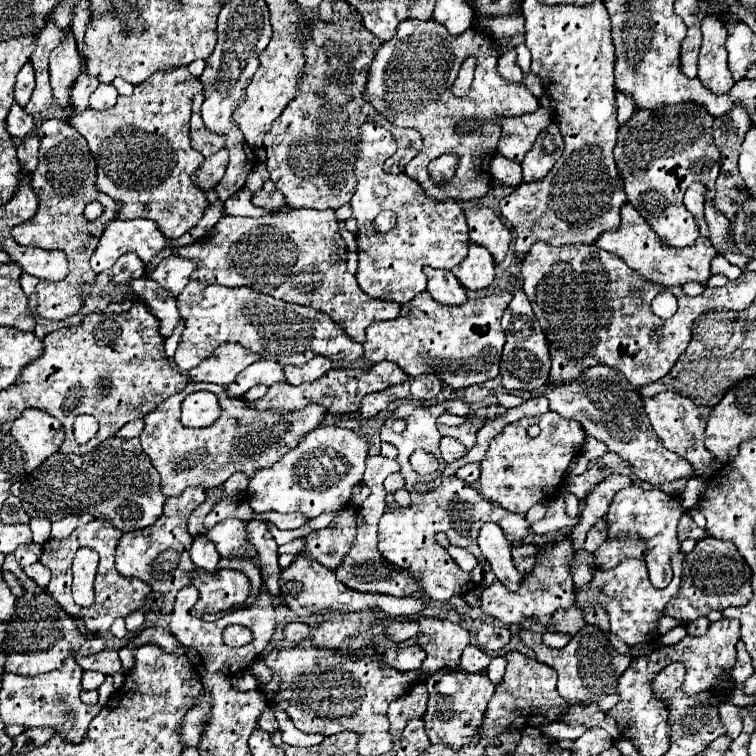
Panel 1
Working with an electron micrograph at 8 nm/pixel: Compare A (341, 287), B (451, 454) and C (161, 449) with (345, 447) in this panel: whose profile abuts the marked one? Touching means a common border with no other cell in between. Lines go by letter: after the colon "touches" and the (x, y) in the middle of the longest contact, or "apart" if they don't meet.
A: apart
B: apart
C: touches (285, 452)

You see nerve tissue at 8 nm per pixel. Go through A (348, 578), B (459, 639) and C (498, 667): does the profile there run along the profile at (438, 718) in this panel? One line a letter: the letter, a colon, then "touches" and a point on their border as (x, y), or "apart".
A: apart
B: touches (448, 666)
C: touches (490, 679)

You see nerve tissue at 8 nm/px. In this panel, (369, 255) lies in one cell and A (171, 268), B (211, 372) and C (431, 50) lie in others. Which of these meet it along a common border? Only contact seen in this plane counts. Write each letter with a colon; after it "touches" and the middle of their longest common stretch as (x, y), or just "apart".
A: apart
B: apart
C: touches (427, 193)

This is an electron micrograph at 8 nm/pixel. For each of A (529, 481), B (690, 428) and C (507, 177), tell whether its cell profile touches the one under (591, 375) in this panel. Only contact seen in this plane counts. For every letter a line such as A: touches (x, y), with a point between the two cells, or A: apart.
A: touches (569, 418)
B: touches (660, 439)
C: apart

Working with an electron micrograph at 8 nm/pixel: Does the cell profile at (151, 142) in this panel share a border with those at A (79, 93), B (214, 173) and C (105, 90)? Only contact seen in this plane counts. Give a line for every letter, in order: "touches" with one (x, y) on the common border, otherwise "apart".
A: touches (77, 112)
B: touches (195, 172)
C: touches (107, 108)

